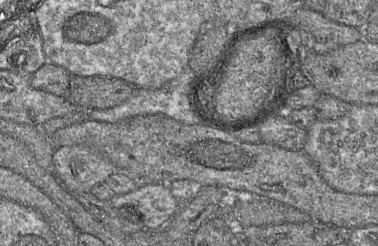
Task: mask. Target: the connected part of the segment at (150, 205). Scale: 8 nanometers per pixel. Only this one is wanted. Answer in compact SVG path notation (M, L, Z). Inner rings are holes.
M149 183L139 185L134 191L114 195L110 200L112 207L134 209L132 213L140 218L146 229L163 229L180 209L180 202L172 195L167 183Z

